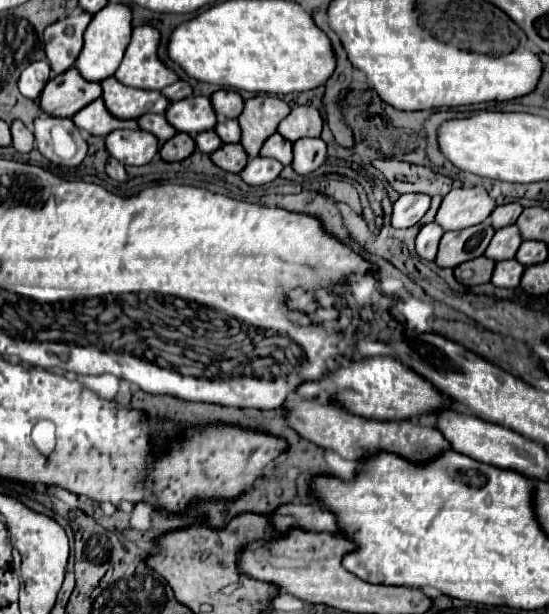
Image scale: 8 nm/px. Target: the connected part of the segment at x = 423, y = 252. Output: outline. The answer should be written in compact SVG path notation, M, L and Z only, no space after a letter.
M427 223L421 227L417 239L415 239L415 251L421 259L433 261L437 253L437 243L445 231L437 223Z

